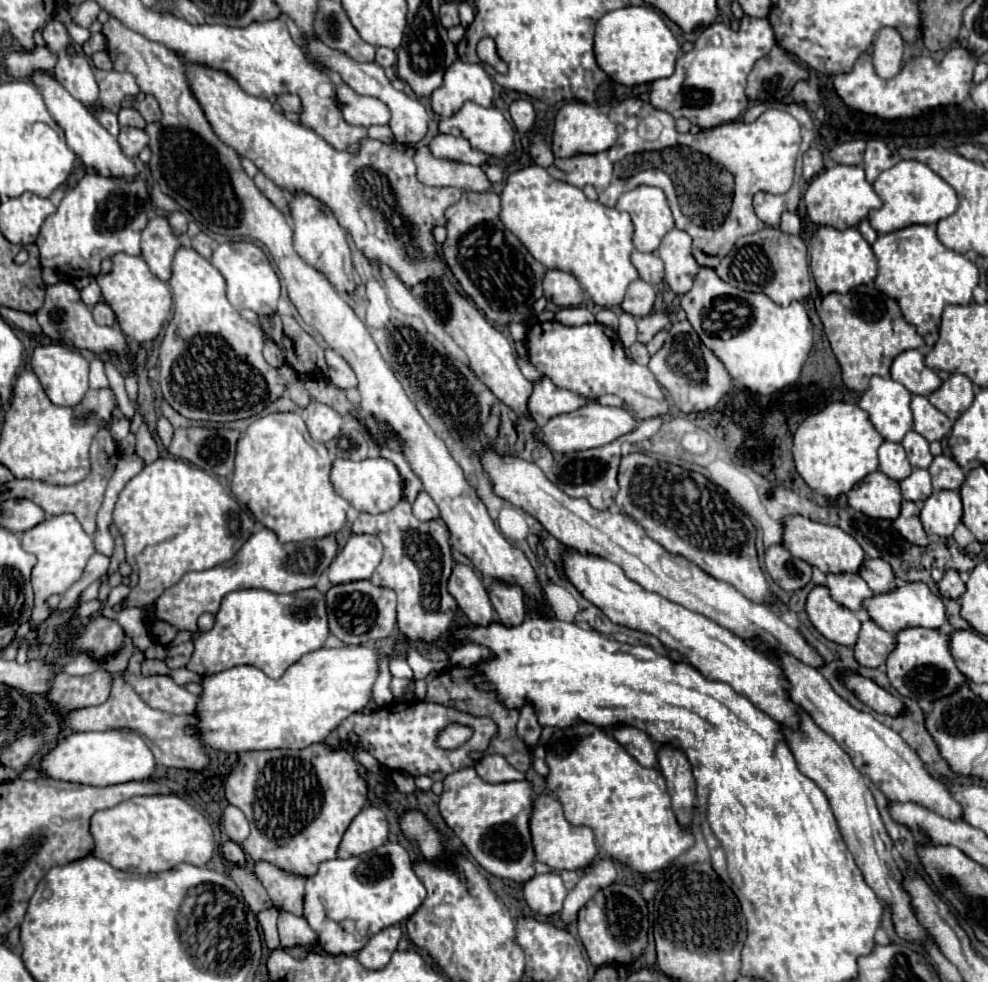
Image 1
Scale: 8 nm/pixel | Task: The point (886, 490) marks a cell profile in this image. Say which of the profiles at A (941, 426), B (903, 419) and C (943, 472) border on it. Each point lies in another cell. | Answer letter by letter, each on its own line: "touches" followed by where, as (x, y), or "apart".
A: apart
B: apart
C: apart

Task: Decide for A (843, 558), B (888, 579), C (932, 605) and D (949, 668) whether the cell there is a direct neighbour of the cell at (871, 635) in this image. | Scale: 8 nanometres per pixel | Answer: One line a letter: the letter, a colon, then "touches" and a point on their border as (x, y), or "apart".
A: apart
B: apart
C: touches (882, 627)
D: touches (891, 650)

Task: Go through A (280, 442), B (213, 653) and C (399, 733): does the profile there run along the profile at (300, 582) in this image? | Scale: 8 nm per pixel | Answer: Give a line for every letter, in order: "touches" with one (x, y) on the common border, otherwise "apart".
A: touches (298, 541)
B: touches (263, 589)
C: apart

